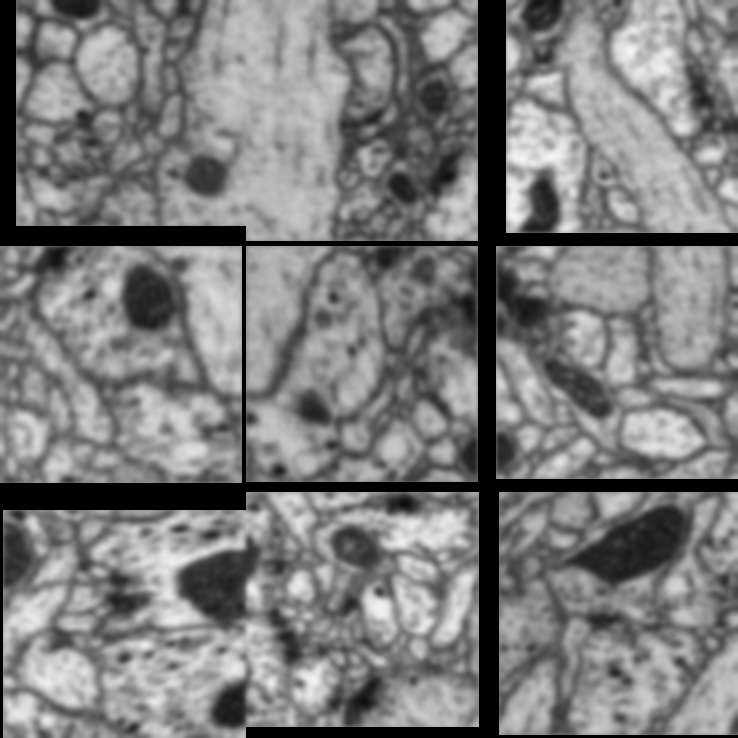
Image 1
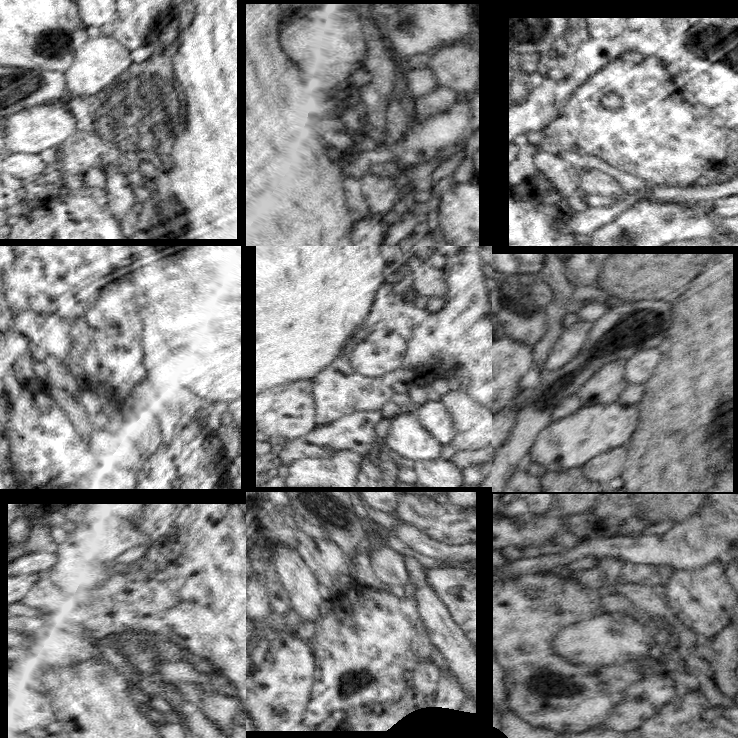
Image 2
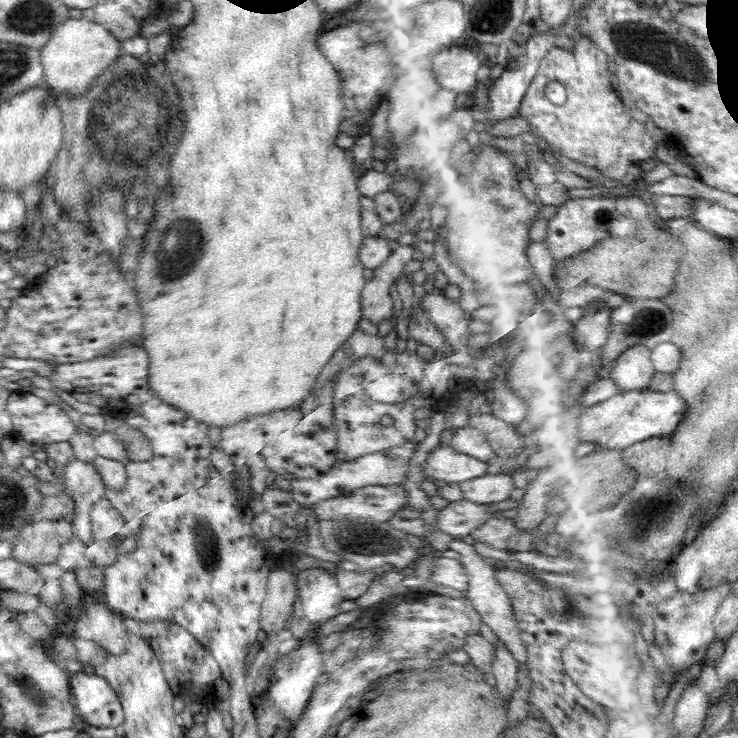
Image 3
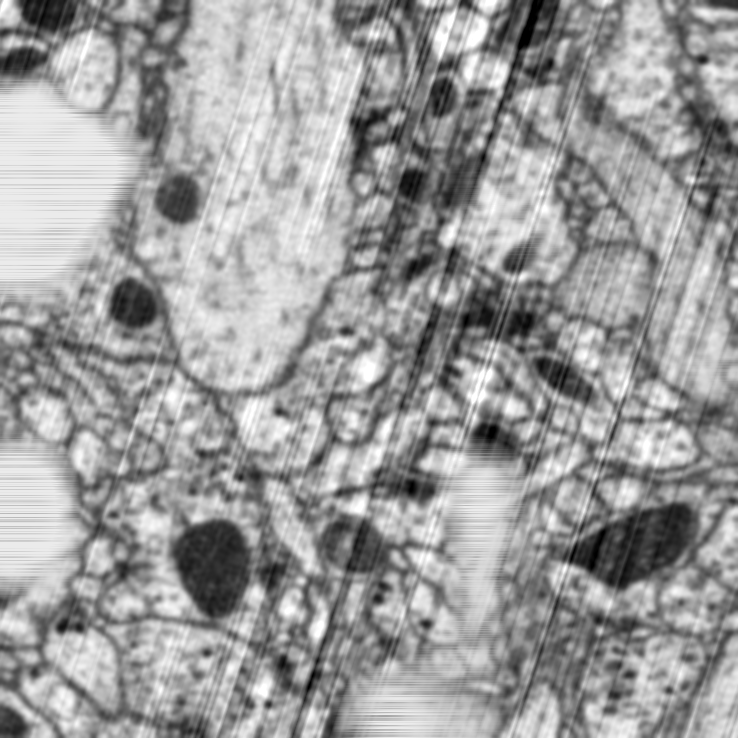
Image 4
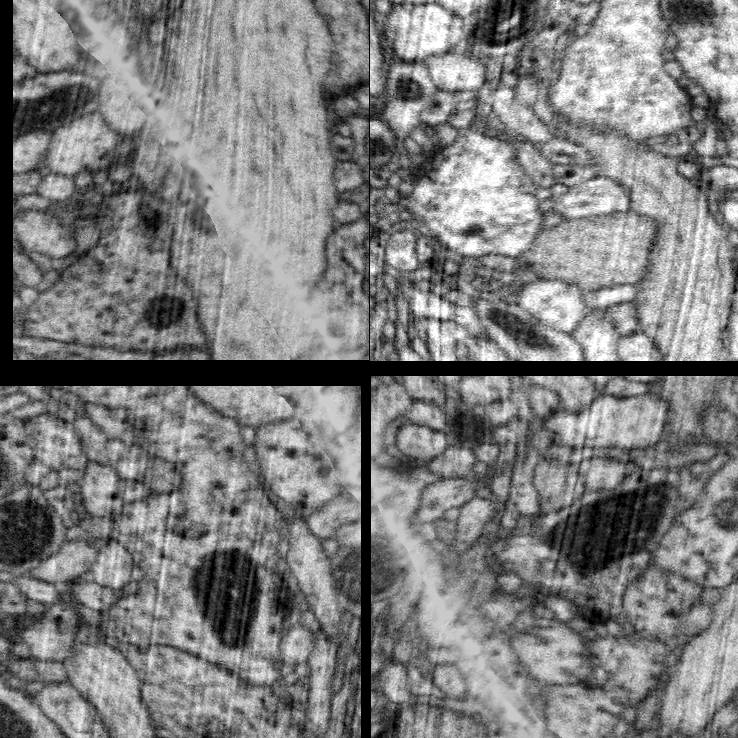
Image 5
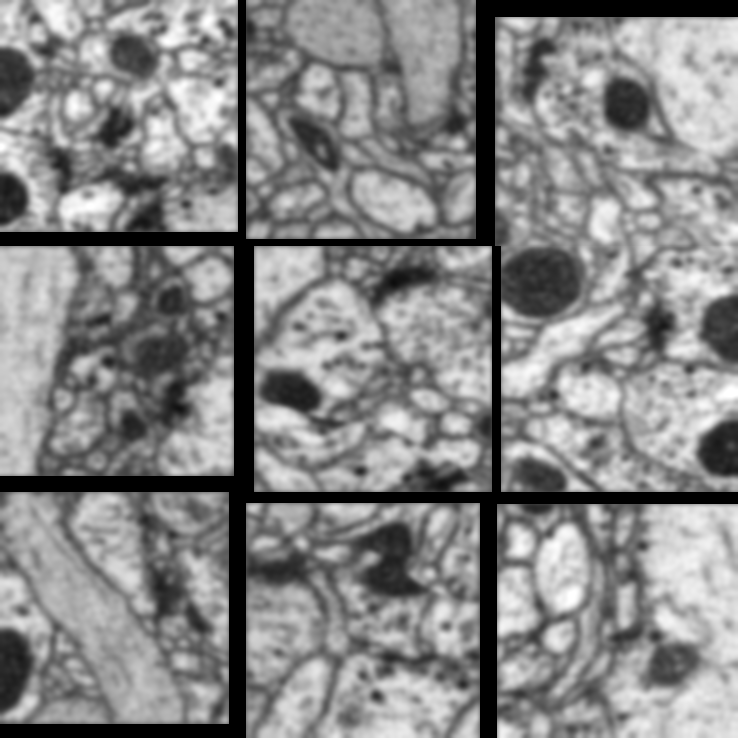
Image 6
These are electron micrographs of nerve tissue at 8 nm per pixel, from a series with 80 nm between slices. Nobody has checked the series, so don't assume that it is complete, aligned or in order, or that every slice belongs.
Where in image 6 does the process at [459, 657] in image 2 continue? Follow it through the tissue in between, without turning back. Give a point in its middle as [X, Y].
[190, 60]

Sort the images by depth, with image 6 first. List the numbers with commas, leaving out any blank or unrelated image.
6, 1, 4, 5, 3, 2

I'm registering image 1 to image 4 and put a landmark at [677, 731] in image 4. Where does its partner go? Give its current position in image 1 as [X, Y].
[669, 726]

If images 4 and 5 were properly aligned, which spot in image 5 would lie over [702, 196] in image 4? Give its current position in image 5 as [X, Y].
[697, 166]

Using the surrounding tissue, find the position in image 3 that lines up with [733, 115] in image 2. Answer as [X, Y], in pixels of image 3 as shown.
[656, 115]

